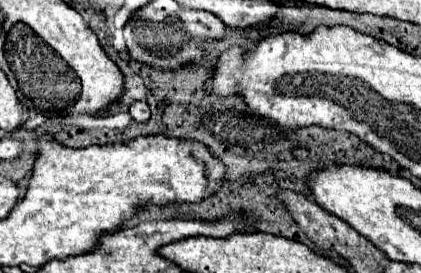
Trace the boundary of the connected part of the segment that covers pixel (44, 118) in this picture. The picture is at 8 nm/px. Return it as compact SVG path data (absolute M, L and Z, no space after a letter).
M33 110L30 113L31 116L19 127L20 129L33 130L33 128L37 128L37 126L46 124L49 120L49 115L37 113L36 111L33 112Z

